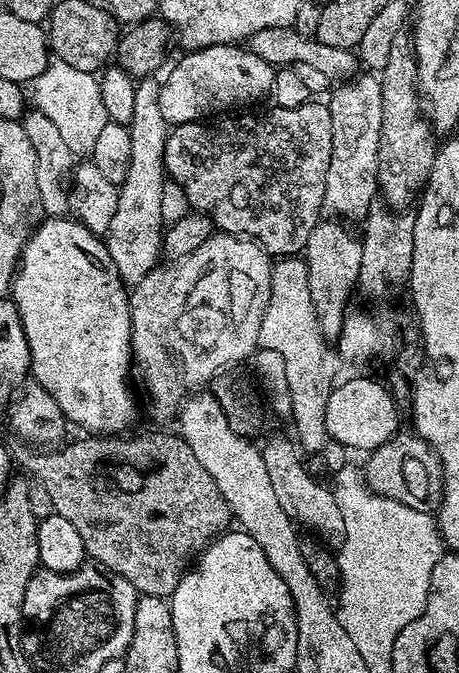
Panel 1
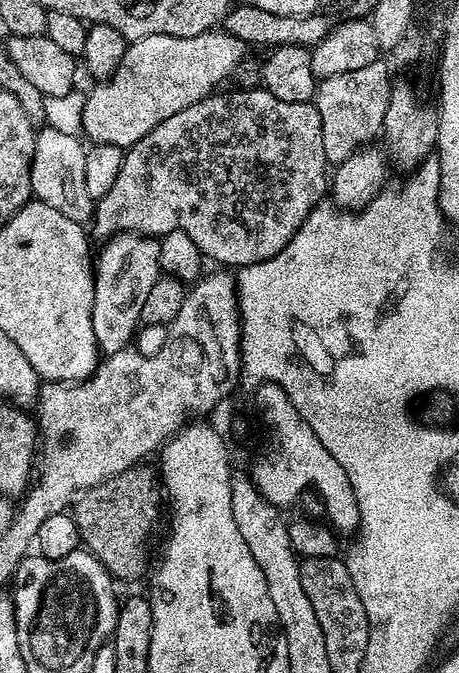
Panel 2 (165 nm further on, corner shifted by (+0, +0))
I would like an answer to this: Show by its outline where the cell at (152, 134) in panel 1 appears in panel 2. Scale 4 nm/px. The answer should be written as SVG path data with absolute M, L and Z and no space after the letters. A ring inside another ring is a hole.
M121 234L111 237L104 249L99 249L94 264L96 285L94 286L94 338L101 353L111 354L129 347L136 327L141 327L142 306L150 290L159 282L160 240L139 234Z

